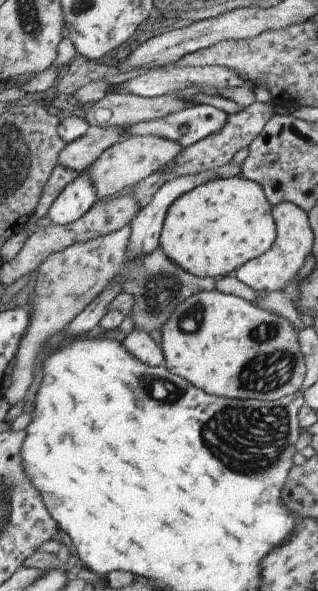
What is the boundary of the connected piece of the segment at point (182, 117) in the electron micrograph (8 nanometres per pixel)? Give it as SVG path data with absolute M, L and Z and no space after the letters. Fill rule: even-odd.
M199 104L160 120L139 122L128 128L128 136L160 136L180 142L184 149L226 126L230 114Z

